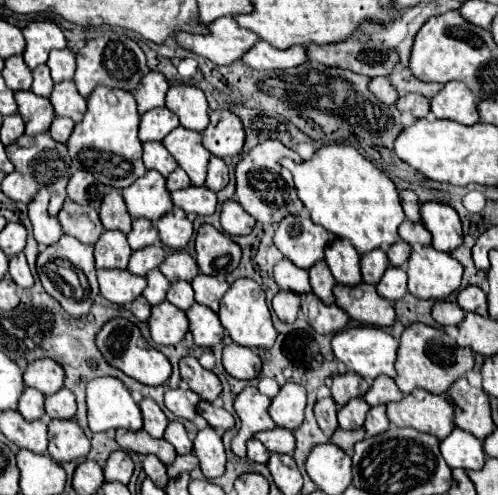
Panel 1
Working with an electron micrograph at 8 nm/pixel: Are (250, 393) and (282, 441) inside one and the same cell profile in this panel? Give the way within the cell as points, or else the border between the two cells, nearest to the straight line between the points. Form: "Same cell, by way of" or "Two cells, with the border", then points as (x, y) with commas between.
Two cells, with the border (254, 436), (256, 433), (259, 433), (260, 431), (272, 430), (274, 427), (277, 426)

